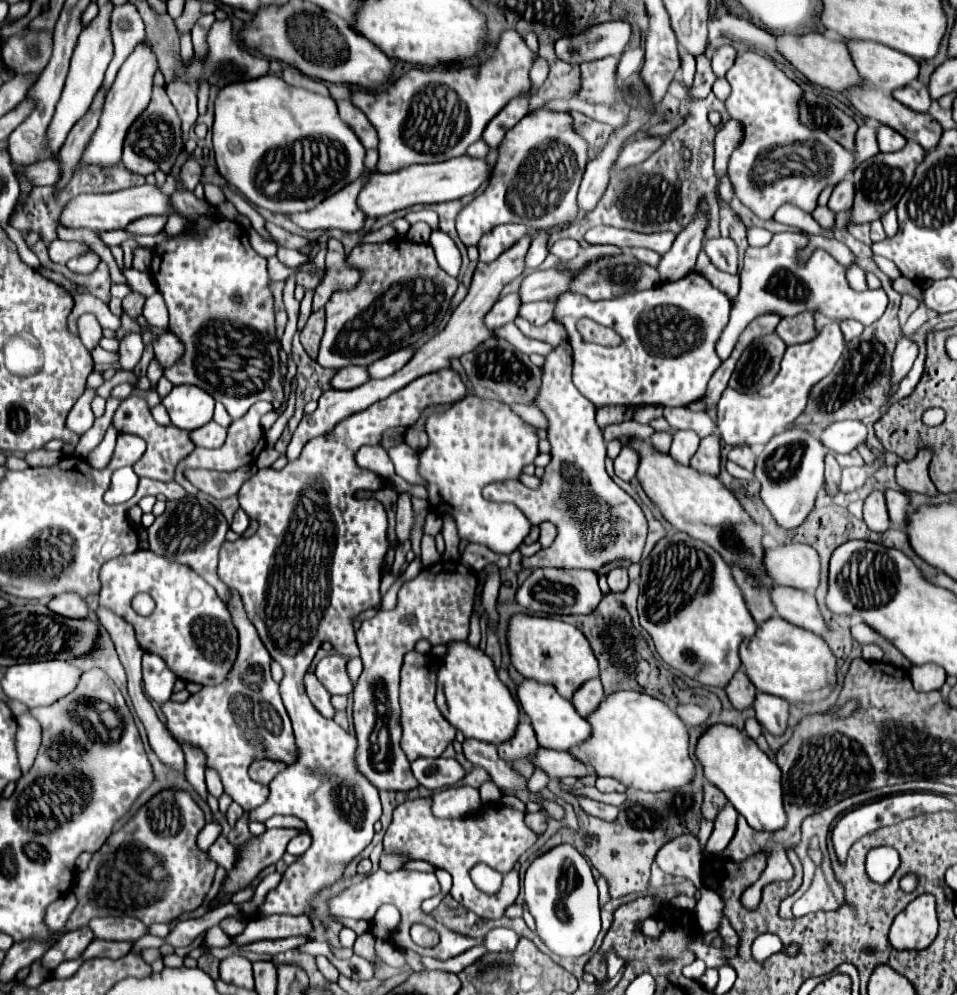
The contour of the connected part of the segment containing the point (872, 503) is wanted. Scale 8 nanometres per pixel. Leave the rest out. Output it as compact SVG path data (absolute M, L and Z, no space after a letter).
M872 492L864 502L864 522L874 532L886 532L890 528L890 518L886 510L886 500L882 492Z

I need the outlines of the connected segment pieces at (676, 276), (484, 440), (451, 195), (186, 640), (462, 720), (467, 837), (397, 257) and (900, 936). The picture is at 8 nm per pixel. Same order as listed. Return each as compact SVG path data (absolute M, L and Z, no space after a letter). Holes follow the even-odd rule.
M702 204L700 208L702 212L698 214L698 218L686 228L682 230L670 252L666 252L662 258L660 258L660 264L658 264L658 274L660 274L660 280L662 282L674 282L674 280L680 280L682 276L690 274L696 266L696 258L702 250L702 240L704 240L704 228L706 228L706 220L704 220L704 214L706 214L706 204Z
M466 396L454 404L444 406L442 410L434 410L424 424L428 434L428 446L418 454L418 474L426 482L428 502L440 516L452 516L458 528L460 540L476 542L488 546L496 554L512 554L518 550L522 540L528 536L532 524L526 520L522 510L508 502L488 502L482 496L482 488L492 482L502 480L518 480L522 468L532 464L538 456L538 428L526 424L508 404L492 398Z
M458 156L438 164L414 164L392 174L370 172L366 184L358 194L358 208L368 218L380 218L410 208L414 204L450 202L474 194L490 176L492 176L492 166L488 166L488 162L482 158L470 158L470 156Z
M138 550L106 562L100 570L100 580L100 604L134 626L138 644L144 652L158 654L184 682L206 686L220 684L226 678L238 652L238 634L226 604L192 568L174 564L150 550ZM138 592L148 592L156 602L156 610L148 618L132 610L132 600Z
M450 642L444 664L438 670L436 704L442 716L466 738L496 744L510 740L520 722L520 710L510 690L500 682L492 660L466 642Z
M432 796L406 800L404 804L396 806L392 824L388 826L384 834L384 850L386 852L408 852L412 860L424 860L430 862L434 868L442 868L452 874L454 884L450 894L476 912L482 918L500 918L504 916L504 908L514 904L516 898L504 898L496 894L486 894L474 886L470 880L470 868L474 864L484 862L490 868L498 872L508 872L514 868L514 864L520 860L520 856L534 846L538 840L538 834L530 828L526 828L524 812L500 806L500 804L488 804L482 806L476 814L462 816L462 818L438 818L432 814Z
M400 240L384 244L358 244L350 252L348 264L362 270L362 278L352 290L336 290L326 304L326 332L318 354L318 364L322 368L338 370L350 364L370 366L374 360L380 360L382 356L388 356L400 348L418 344L442 328L452 296L458 290L458 280L448 276L438 266L430 244L416 244L410 240L406 240L406 244L400 244Z
M922 894L894 918L890 944L896 950L922 950L934 941L938 928L935 898Z

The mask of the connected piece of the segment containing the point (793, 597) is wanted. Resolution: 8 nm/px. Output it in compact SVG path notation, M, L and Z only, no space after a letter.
M774 586L770 596L776 606L776 614L780 618L784 618L790 624L800 626L804 630L810 630L818 636L826 636L830 632L830 626L824 620L820 606L818 606L816 598L812 596L812 592Z

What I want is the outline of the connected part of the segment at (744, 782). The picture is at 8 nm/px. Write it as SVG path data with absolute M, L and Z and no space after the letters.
M724 724L708 728L698 740L696 758L704 766L706 780L724 792L728 802L736 808L738 814L748 820L754 830L778 832L786 826L780 768L744 732Z

